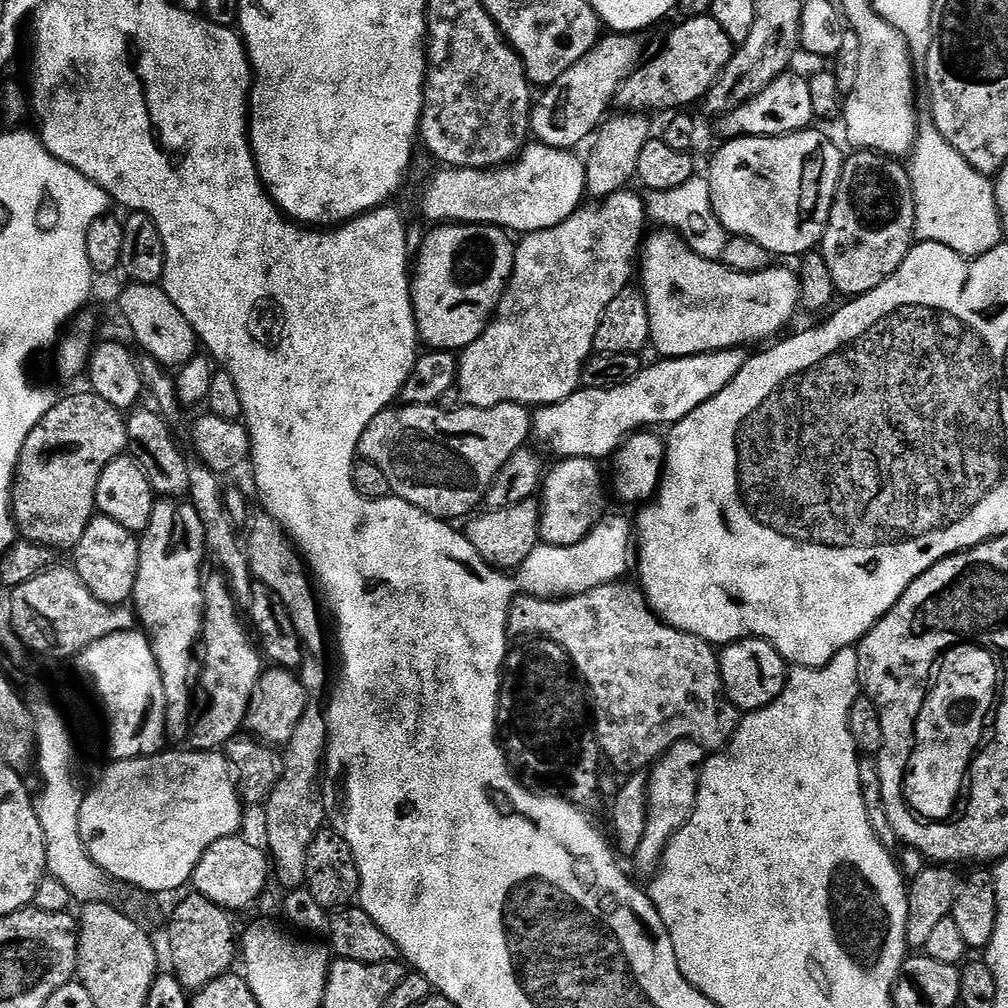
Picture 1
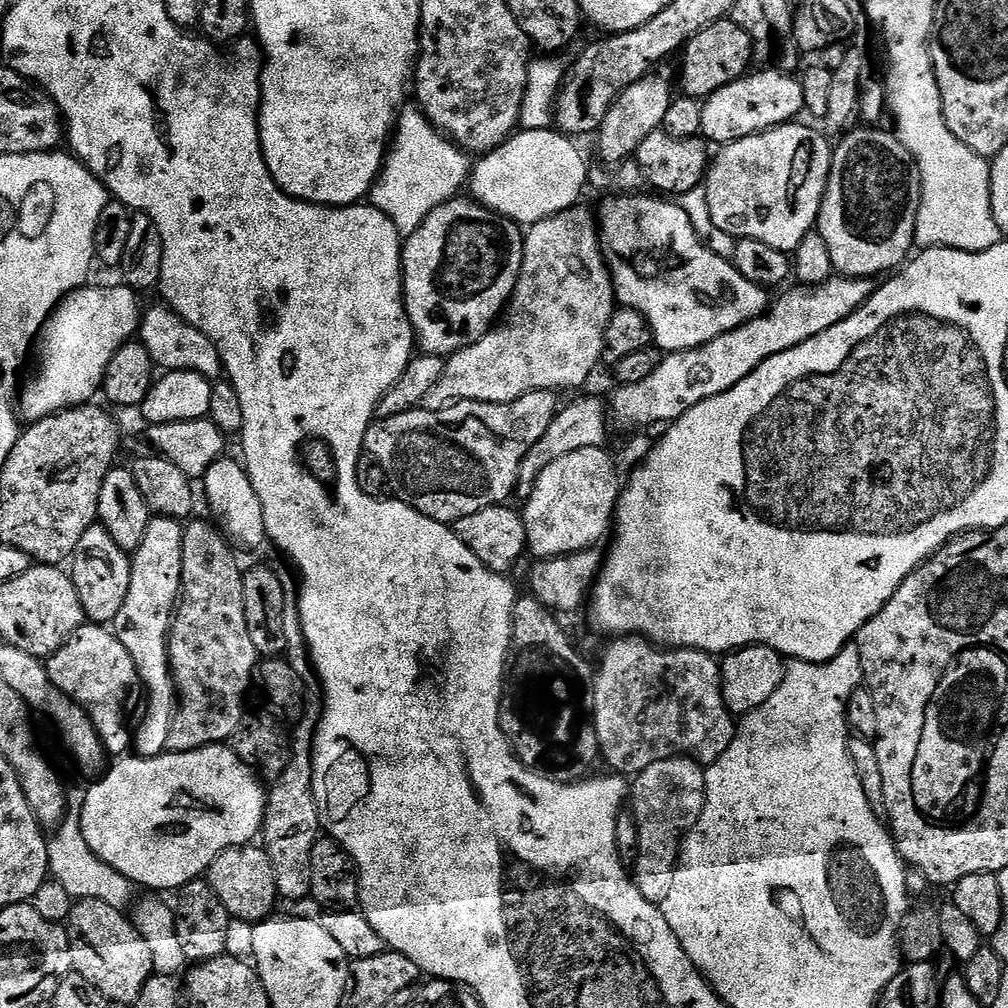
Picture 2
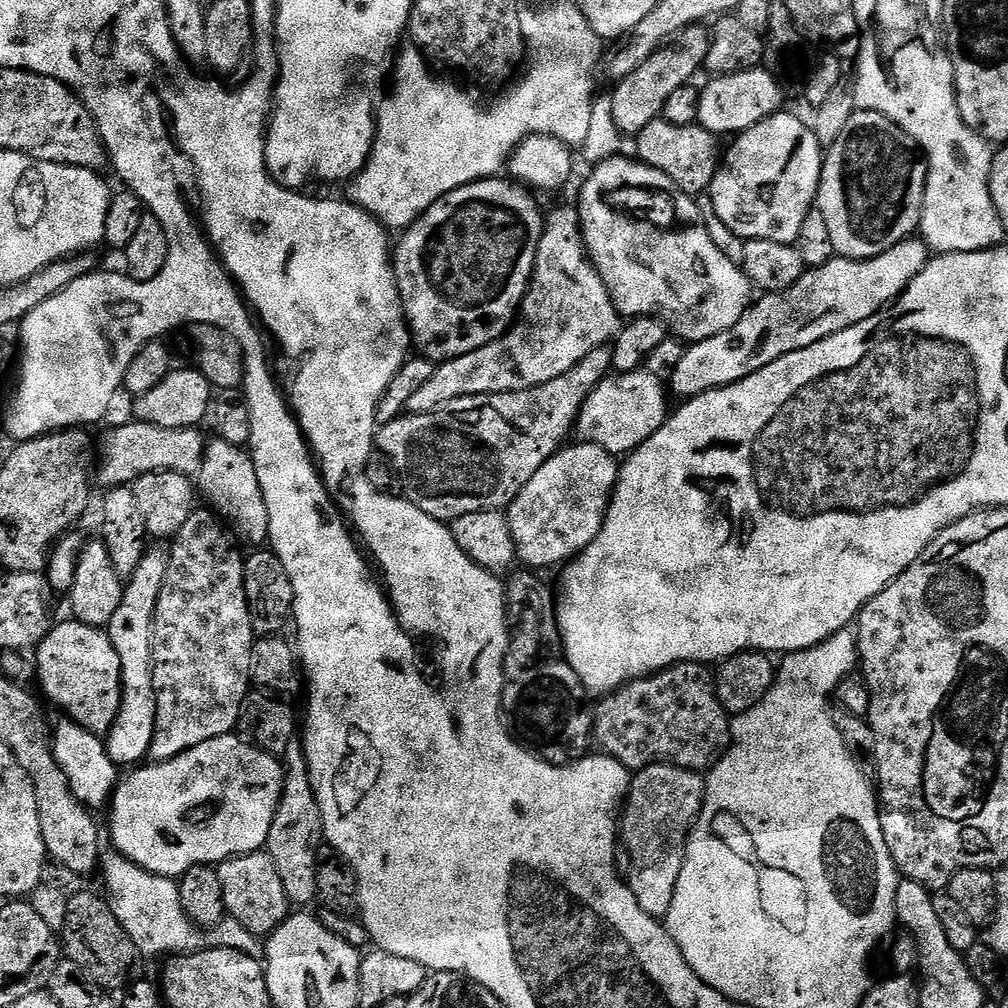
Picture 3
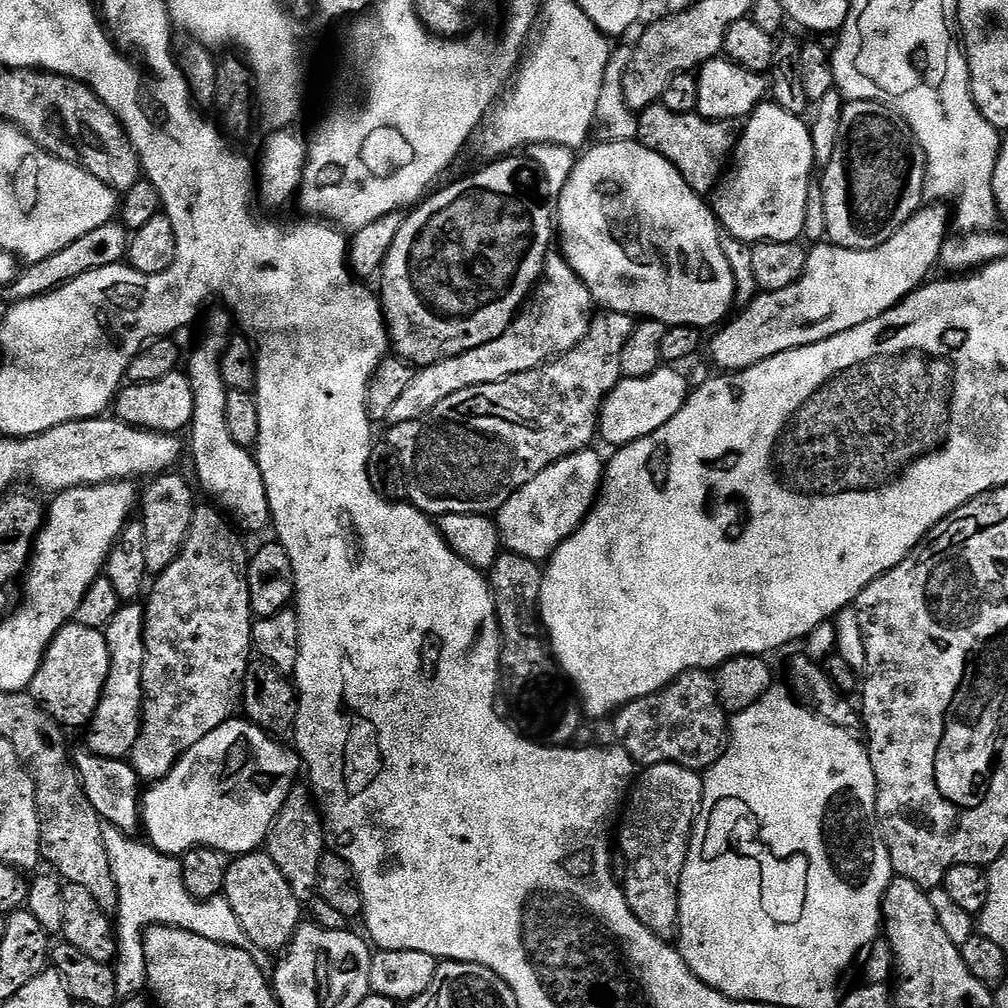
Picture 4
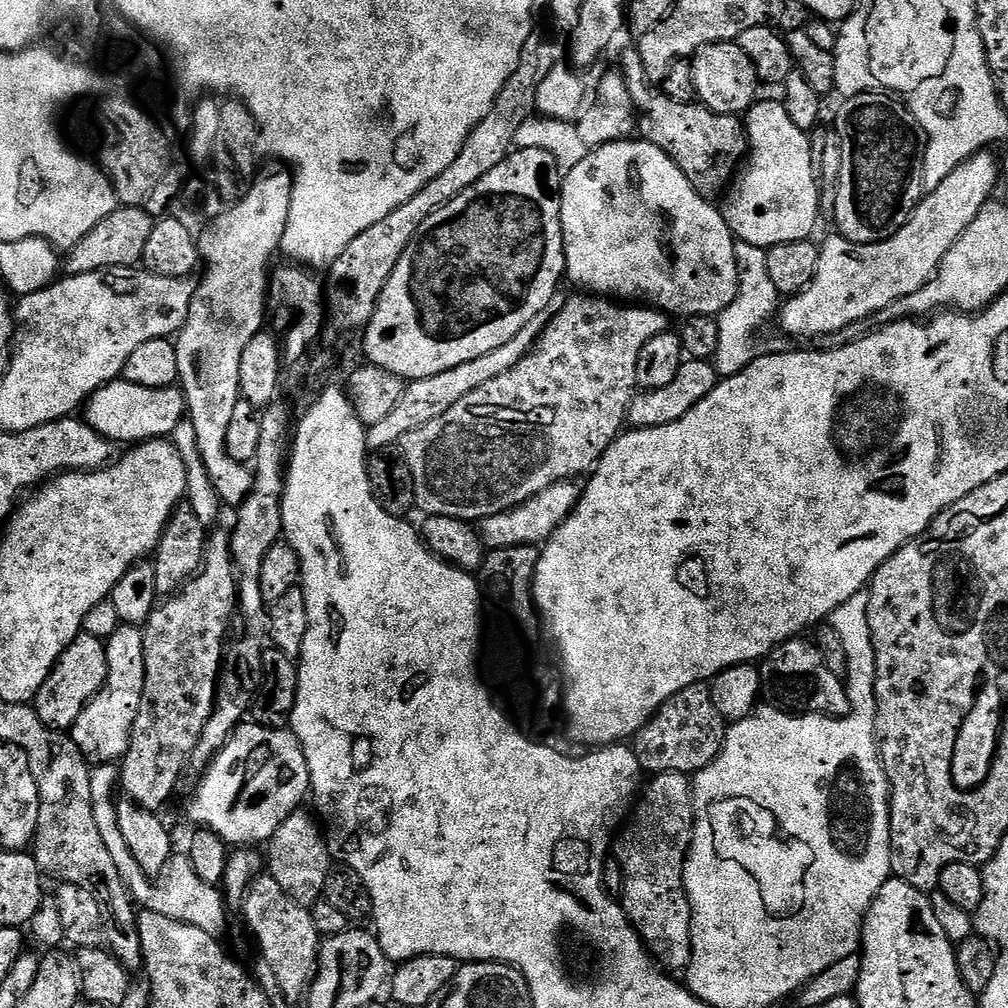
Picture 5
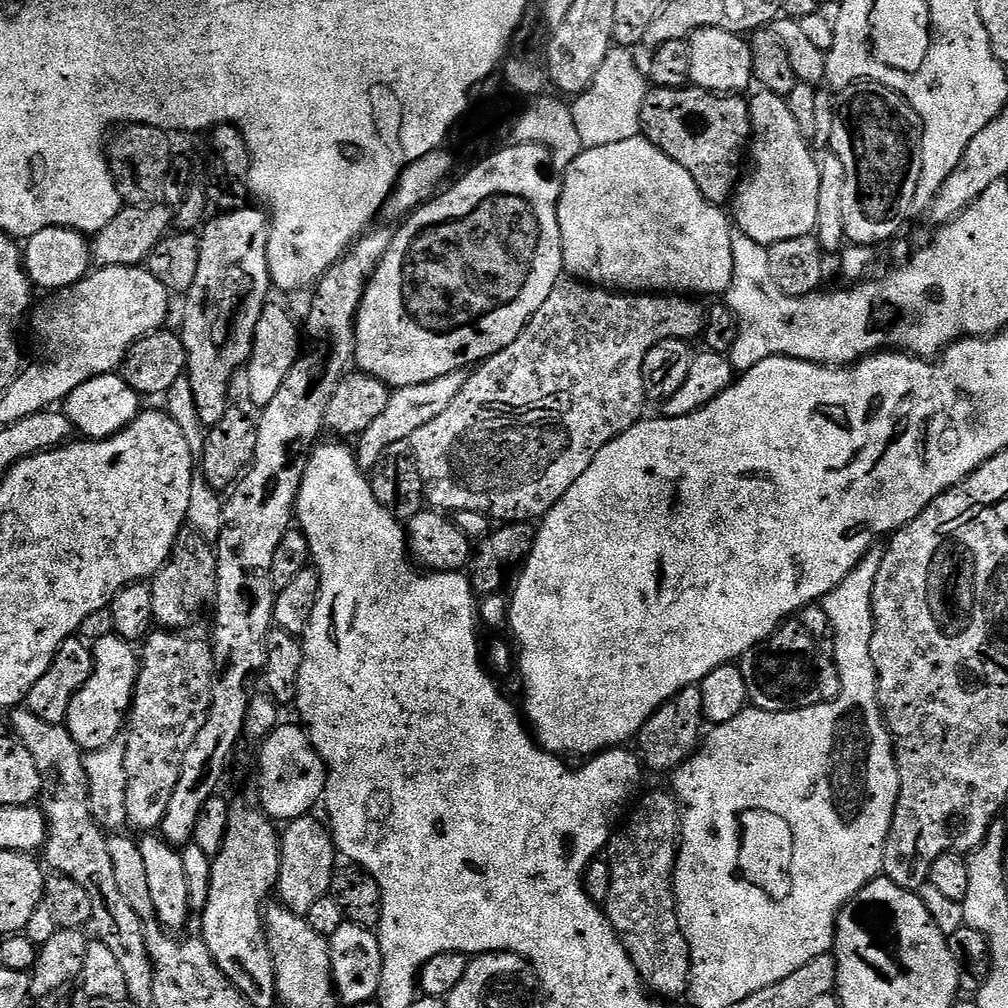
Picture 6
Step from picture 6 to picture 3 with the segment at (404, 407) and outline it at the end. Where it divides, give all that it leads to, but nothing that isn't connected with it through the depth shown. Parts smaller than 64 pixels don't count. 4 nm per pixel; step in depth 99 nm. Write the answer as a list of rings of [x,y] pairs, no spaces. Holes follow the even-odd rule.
[[[575,207],[556,208],[547,213],[544,222],[542,242],[538,244],[538,254],[532,271],[532,283],[524,296],[522,311],[513,325],[500,337],[478,350],[453,360],[443,361],[434,370],[434,378],[426,382],[410,398],[407,411],[413,416],[425,416],[463,396],[493,396],[499,392],[526,392],[540,384],[550,382],[566,374],[578,362],[582,362],[596,348],[603,348],[616,332],[618,313],[612,305],[610,294],[598,274],[598,270],[584,251],[584,235],[580,229],[580,214]]]

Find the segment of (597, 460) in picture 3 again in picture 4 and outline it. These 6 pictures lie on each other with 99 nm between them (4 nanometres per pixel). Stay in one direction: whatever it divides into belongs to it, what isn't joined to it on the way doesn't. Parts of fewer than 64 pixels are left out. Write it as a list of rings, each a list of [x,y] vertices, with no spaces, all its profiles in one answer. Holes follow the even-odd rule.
[[[587,448],[540,471],[496,514],[501,543],[511,554],[544,562],[577,532],[592,511],[603,485],[605,461]]]

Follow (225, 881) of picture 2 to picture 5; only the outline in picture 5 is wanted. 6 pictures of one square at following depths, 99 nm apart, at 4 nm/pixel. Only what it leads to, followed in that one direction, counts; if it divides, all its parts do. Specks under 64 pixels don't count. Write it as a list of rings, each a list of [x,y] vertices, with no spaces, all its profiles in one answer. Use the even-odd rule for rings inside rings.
[[[261,874],[252,881],[244,896],[242,911],[244,920],[264,955],[263,967],[274,972],[278,986],[282,988],[287,1000],[303,1001],[316,974],[322,943],[311,911],[305,905],[294,902],[294,898],[290,898],[270,874]]]

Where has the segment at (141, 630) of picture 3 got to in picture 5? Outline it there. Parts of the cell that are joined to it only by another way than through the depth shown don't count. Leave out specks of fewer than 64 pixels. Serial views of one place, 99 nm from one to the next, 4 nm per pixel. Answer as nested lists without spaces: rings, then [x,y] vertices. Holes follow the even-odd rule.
[[[121,624],[114,630],[114,634],[108,637],[104,649],[106,650],[106,662],[108,663],[106,682],[100,687],[100,692],[96,697],[82,710],[82,714],[78,714],[76,724],[70,730],[72,741],[76,743],[84,759],[96,766],[123,761],[126,750],[130,746],[130,734],[134,726],[134,718],[138,718],[138,710],[142,706],[142,690],[146,682],[144,634],[139,627]]]

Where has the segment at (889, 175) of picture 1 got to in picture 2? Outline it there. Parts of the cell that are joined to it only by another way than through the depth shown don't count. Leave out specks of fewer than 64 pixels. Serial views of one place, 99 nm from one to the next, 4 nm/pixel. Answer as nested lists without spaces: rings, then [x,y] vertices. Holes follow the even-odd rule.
[[[863,126],[845,131],[839,137],[840,145],[836,144],[832,149],[832,165],[829,170],[828,184],[825,186],[824,200],[821,202],[818,231],[822,238],[826,240],[826,245],[830,249],[830,258],[835,271],[841,276],[854,276],[857,278],[877,278],[883,272],[891,273],[899,269],[901,265],[909,259],[916,243],[916,223],[918,222],[918,210],[920,209],[920,172],[916,169],[916,159],[906,150],[906,146],[901,142],[895,131],[884,129],[884,126]]]

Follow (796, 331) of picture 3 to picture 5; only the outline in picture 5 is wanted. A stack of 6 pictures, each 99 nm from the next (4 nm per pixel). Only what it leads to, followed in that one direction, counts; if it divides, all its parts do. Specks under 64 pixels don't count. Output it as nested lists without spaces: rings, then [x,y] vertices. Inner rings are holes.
[[[995,151],[976,152],[958,165],[933,192],[927,193],[912,212],[912,217],[901,226],[890,238],[873,244],[856,244],[845,236],[833,234],[819,245],[818,266],[812,281],[794,296],[787,297],[779,305],[778,321],[780,328],[788,336],[828,336],[848,328],[859,320],[868,320],[875,312],[891,309],[897,300],[905,300],[910,294],[922,290],[929,280],[936,275],[942,258],[958,242],[958,238],[978,218],[984,205],[993,199],[992,191],[1000,180],[1000,168],[996,165]]]

